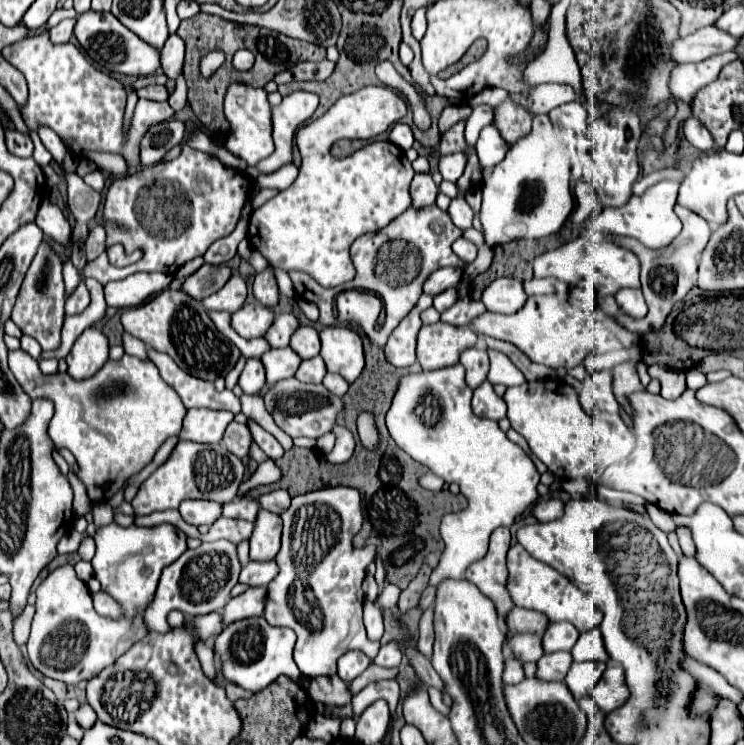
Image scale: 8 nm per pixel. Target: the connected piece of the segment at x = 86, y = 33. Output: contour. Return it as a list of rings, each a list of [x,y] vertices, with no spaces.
[[[88,10],[78,16],[76,26],[74,26],[74,36],[78,38],[80,46],[86,50],[86,54],[100,64],[102,68],[118,74],[128,74],[128,76],[150,76],[154,74],[160,64],[158,64],[158,50],[150,48],[150,44],[138,40],[134,32],[130,32],[122,22],[112,12],[94,12]]]

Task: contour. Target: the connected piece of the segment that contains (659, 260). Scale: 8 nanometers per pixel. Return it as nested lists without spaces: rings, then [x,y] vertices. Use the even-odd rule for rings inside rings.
[[[676,204],[674,212],[676,212],[678,218],[682,220],[682,232],[680,232],[668,246],[658,248],[658,250],[652,250],[652,248],[646,248],[646,246],[642,246],[638,240],[632,240],[632,238],[622,238],[622,240],[620,240],[620,244],[626,246],[626,248],[630,248],[630,250],[638,256],[638,260],[640,260],[640,266],[642,266],[642,292],[644,292],[644,298],[646,298],[646,304],[648,304],[648,314],[646,314],[644,318],[640,318],[640,320],[630,318],[628,314],[624,314],[624,312],[618,308],[614,296],[600,298],[600,308],[602,308],[608,316],[616,318],[616,322],[618,322],[622,328],[630,330],[630,332],[650,332],[650,330],[658,330],[658,328],[664,324],[666,316],[670,314],[672,306],[674,306],[678,300],[682,300],[682,298],[690,292],[690,288],[694,286],[694,282],[696,282],[696,278],[698,278],[700,254],[704,252],[704,248],[706,248],[706,244],[708,244],[708,240],[710,240],[712,230],[710,230],[708,222],[706,222],[702,216],[694,214],[694,212],[688,210],[688,208],[682,208],[682,206]]]

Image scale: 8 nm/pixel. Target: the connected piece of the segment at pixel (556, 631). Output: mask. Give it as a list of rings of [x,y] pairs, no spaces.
[[[550,622],[546,632],[542,634],[542,650],[558,652],[558,650],[570,650],[578,640],[578,630],[570,622]]]

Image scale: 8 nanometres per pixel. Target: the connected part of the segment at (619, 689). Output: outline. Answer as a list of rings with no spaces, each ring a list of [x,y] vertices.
[[[608,664],[604,670],[604,676],[600,678],[600,684],[596,684],[592,698],[600,706],[604,714],[616,710],[622,706],[630,696],[630,690],[626,688],[624,680],[624,668],[620,664]]]

